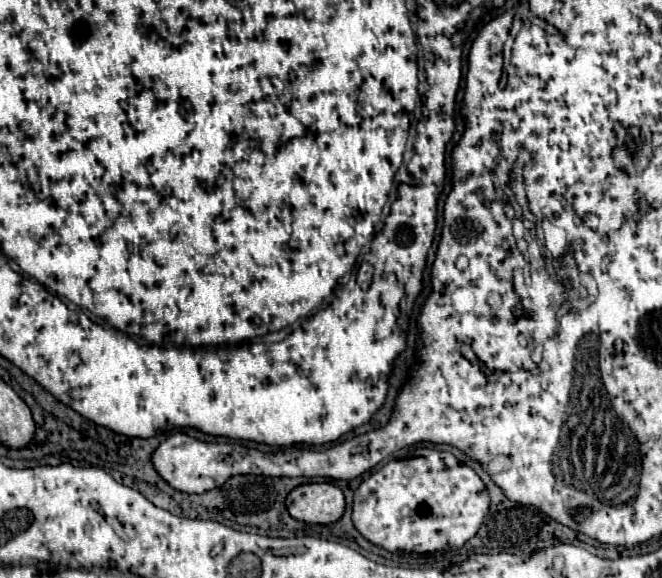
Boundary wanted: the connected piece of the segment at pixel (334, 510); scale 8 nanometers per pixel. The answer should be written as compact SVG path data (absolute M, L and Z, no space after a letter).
M307 483L287 495L287 511L293 519L329 525L341 519L345 511L343 491L333 483Z

